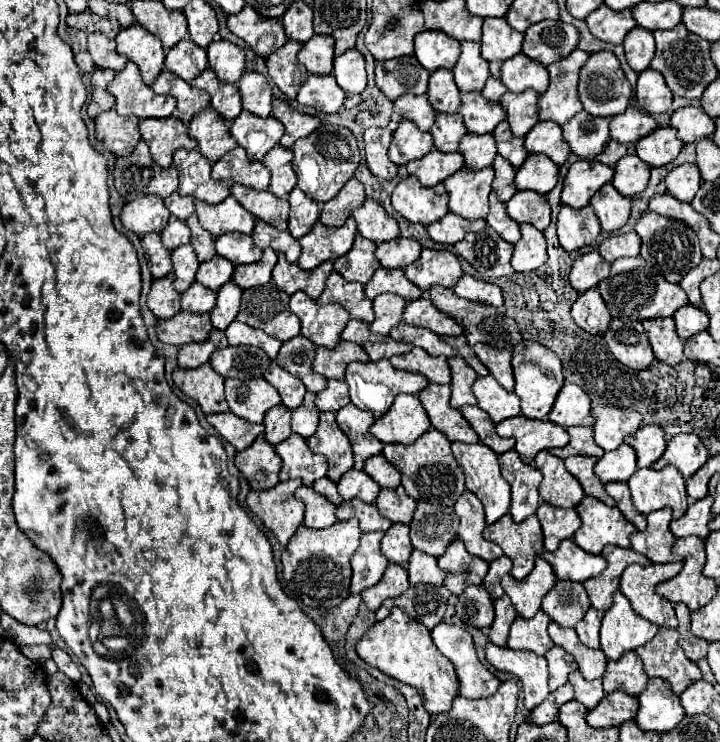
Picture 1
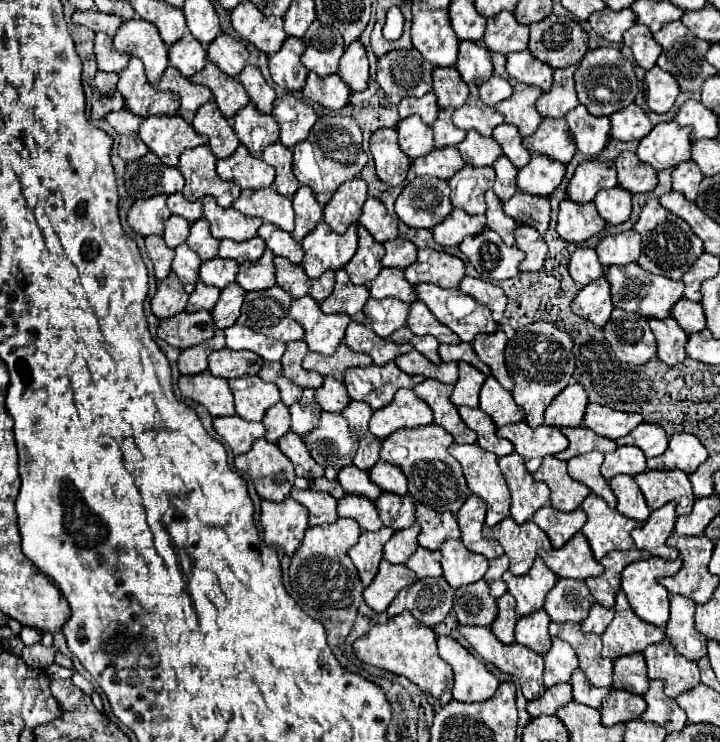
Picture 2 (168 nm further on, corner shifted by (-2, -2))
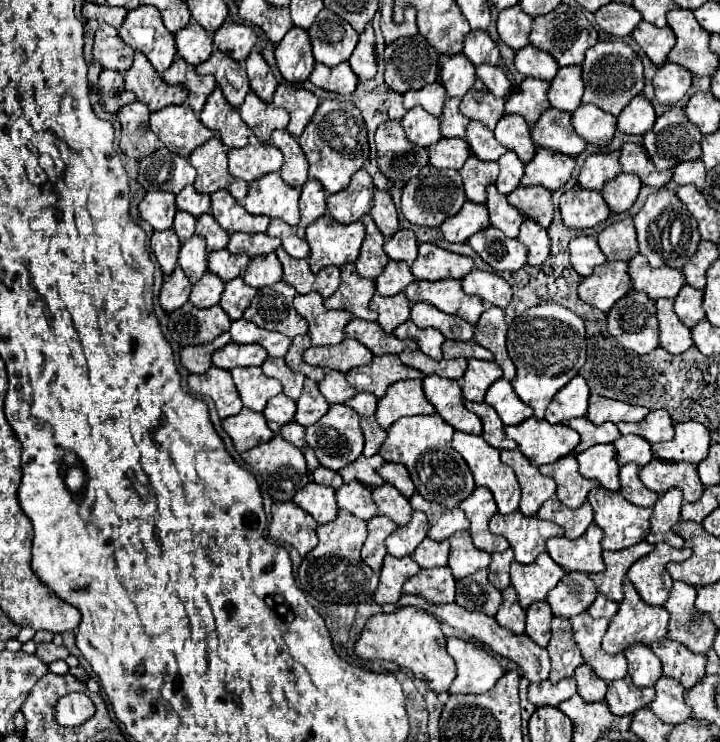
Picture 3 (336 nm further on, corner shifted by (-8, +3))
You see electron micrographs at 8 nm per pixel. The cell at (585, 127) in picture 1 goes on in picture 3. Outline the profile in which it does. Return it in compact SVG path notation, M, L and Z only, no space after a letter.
M580 104L572 114L574 130L592 146L606 148L616 132L616 118L594 104Z

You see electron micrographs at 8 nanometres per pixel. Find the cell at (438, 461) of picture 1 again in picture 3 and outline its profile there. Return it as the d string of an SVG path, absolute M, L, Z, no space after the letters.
M438 414L400 418L388 428L388 438L380 448L380 456L386 462L402 462L422 498L438 502L444 508L454 508L472 494L476 484L464 458L450 446L452 434L454 428L448 426Z

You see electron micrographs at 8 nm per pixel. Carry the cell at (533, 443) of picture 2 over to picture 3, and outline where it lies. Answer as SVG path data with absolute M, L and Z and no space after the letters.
M534 416L520 424L506 426L504 432L508 438L518 442L520 452L534 466L556 462L558 458L570 454L580 442L576 430L564 424L550 424L546 420L536 420Z

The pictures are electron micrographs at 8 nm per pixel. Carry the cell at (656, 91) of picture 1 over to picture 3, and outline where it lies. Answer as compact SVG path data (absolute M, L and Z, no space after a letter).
M664 62L654 76L654 92L656 100L666 106L674 106L678 100L682 100L692 86L692 74L684 70L678 64Z

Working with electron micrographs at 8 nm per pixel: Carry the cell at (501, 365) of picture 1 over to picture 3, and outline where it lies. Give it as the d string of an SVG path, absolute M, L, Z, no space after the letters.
M492 306L480 316L478 324L474 326L474 340L494 354L494 362L502 368L504 378L514 380L516 368L506 352L506 328L508 326L504 322L504 312Z

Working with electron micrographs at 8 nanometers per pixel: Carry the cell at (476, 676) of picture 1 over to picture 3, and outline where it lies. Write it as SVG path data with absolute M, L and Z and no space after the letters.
M450 638L448 654L454 658L458 668L450 694L486 694L504 674L504 668L496 658L472 642Z

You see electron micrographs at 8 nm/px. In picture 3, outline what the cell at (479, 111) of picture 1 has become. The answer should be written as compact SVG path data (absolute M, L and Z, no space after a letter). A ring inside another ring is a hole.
M476 80L474 88L462 98L462 104L460 104L460 112L470 118L470 120L478 120L482 122L486 128L494 130L494 126L498 124L498 120L504 116L504 100L498 100L494 98L480 80ZM476 92L482 92L482 98L476 100L474 94Z

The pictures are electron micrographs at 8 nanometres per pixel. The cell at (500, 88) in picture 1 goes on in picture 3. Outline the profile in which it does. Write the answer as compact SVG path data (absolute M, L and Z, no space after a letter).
M480 66L476 68L476 76L486 84L486 88L496 96L496 98L506 98L512 92L512 84L504 70L500 66Z

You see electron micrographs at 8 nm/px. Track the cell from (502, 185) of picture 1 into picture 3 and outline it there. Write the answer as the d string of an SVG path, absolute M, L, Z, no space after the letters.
M512 150L502 154L498 158L498 164L500 164L500 176L496 180L496 188L502 194L510 194L520 184L520 178L524 174L524 164L516 156L516 152L512 152Z

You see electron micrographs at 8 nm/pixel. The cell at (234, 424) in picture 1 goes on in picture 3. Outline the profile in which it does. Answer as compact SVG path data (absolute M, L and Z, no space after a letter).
M242 408L240 414L224 418L222 428L234 440L238 452L246 452L274 436L266 424L266 418L260 412L252 412L250 408Z

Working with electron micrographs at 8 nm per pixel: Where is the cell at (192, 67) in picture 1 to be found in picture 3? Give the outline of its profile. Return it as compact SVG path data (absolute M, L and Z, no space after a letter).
M190 22L186 28L176 32L176 48L178 54L192 66L202 64L204 60L208 60L208 56L214 50L212 38L208 36L208 32L198 24L198 22Z

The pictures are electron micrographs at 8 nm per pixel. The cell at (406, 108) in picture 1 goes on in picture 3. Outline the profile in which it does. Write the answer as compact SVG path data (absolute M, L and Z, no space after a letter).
M434 82L434 84L428 84L420 90L410 90L404 94L404 108L410 110L414 106L422 106L426 112L430 112L432 116L440 118L442 116L442 106L444 106L444 100L446 100L446 92L444 92L444 86Z

